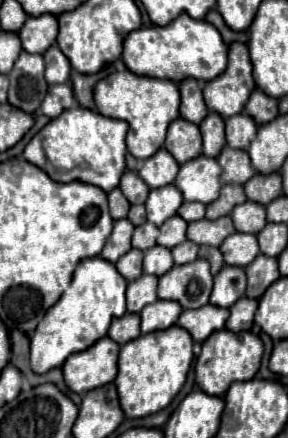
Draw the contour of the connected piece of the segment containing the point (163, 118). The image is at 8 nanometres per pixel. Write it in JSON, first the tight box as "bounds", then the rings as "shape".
{"bounds":[94,70,180,160],"shape":[[[130,70],[114,72],[102,82],[98,82],[98,86],[94,88],[94,100],[96,100],[96,110],[102,116],[128,122],[130,126],[126,136],[128,152],[138,160],[146,160],[162,148],[168,124],[180,116],[178,114],[180,92],[172,80],[136,76]]]}

